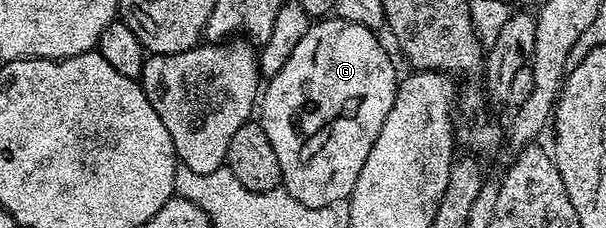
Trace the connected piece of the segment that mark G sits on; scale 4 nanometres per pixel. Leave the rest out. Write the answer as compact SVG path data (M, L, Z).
M336 16L314 21L309 27L307 36L303 36L303 40L299 40L299 44L295 44L295 52L291 52L287 64L283 64L283 68L279 68L277 75L264 83L263 93L259 98L259 121L263 132L267 132L267 140L271 140L271 148L275 148L275 156L279 156L281 186L307 208L333 208L337 206L336 202L344 203L348 199L355 188L355 180L359 180L359 172L363 172L367 152L371 152L371 148L379 136L379 128L383 128L383 120L387 120L387 112L391 112L391 104L395 104L399 73L397 74L388 52L381 47L381 42L377 37L378 35L374 31L363 28L363 24L351 24Z

